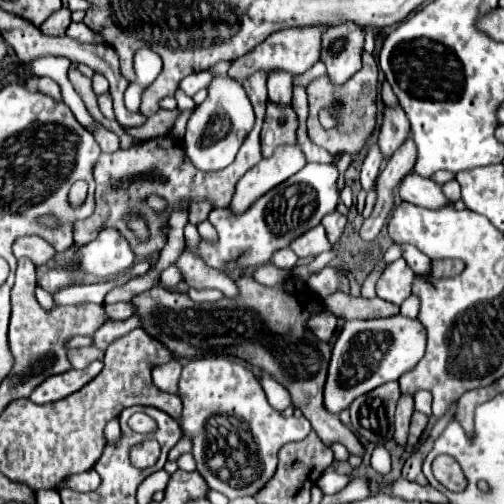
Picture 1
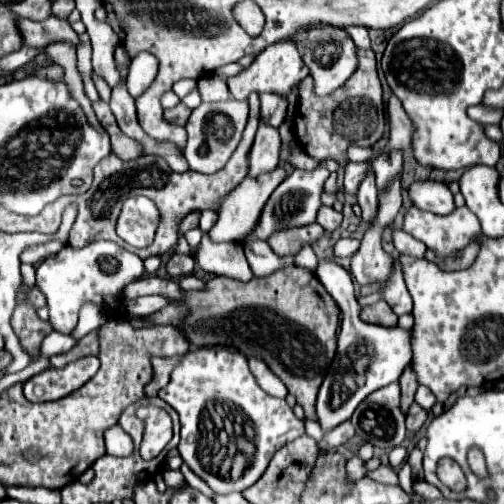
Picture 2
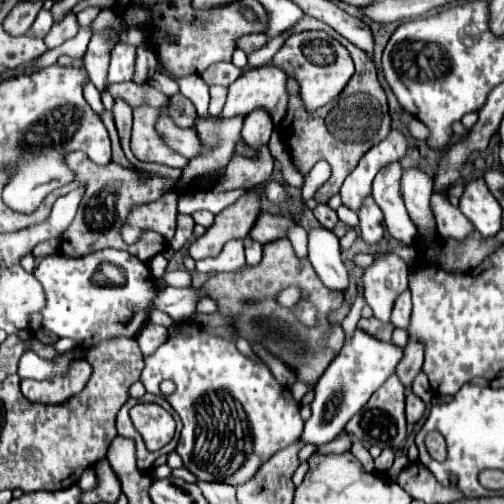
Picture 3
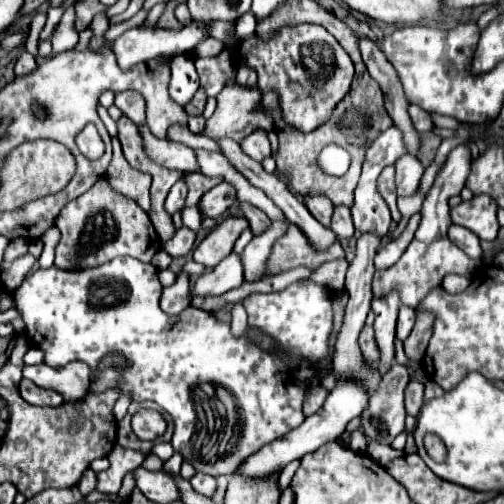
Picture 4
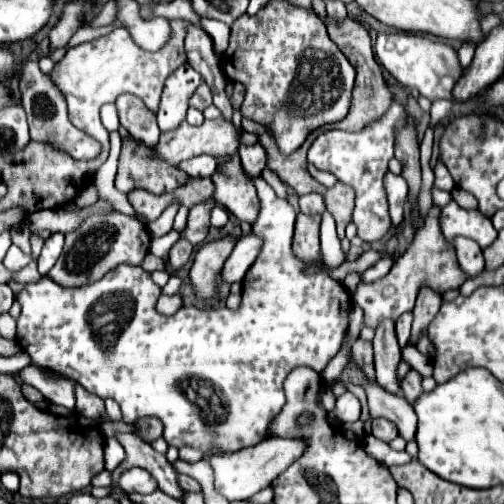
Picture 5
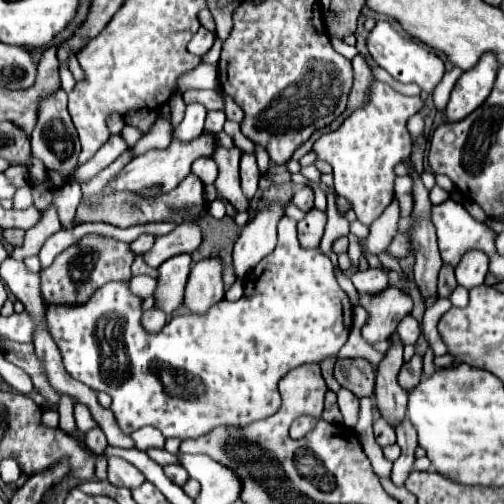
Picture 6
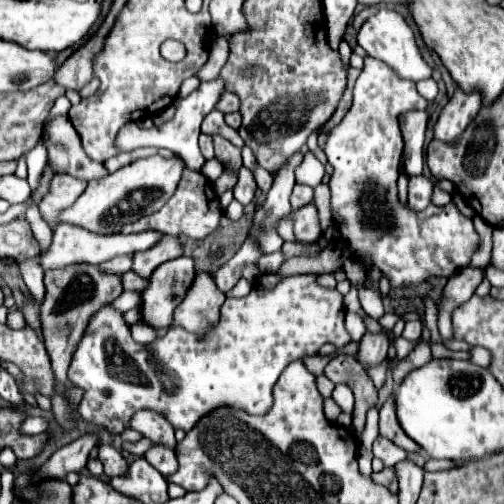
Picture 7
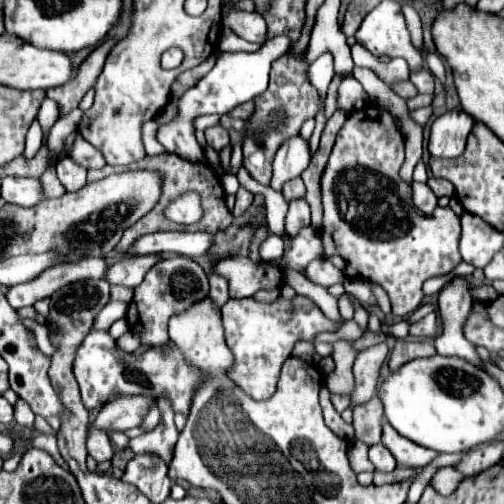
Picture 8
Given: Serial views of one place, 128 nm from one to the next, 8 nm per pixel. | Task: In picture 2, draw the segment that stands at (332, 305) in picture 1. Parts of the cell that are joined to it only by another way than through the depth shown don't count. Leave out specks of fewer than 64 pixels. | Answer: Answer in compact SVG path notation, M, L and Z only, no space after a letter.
M384 300L376 302L374 306L362 308L360 318L362 318L364 322L378 324L378 326L386 326L386 328L394 328L394 326L396 326L396 322L398 322L398 316L392 312L392 308L390 308Z

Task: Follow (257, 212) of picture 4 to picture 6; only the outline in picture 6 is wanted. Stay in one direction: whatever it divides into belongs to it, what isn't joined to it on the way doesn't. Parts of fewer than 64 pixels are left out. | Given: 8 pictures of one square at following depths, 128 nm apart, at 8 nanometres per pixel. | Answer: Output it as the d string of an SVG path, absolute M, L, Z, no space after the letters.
M218 146L212 154L212 160L218 164L218 178L214 182L218 194L232 202L236 210L248 210L248 200L240 190L240 176L238 176L238 162L242 152L238 148L222 148Z

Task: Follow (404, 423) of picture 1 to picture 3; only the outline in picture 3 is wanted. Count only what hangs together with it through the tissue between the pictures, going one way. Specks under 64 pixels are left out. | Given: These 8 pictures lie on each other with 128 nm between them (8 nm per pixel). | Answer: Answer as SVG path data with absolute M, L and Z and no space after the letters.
M408 340L406 348L404 348L404 356L402 356L400 364L396 366L396 374L406 384L406 388L410 388L414 376L422 368L422 354L424 354L424 344L420 344L418 340Z

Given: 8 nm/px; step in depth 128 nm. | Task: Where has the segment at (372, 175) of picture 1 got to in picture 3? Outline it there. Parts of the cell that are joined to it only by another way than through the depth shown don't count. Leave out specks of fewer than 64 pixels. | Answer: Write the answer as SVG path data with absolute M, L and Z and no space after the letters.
M370 198L360 208L360 236L366 244L378 244L384 238L384 214L378 204Z

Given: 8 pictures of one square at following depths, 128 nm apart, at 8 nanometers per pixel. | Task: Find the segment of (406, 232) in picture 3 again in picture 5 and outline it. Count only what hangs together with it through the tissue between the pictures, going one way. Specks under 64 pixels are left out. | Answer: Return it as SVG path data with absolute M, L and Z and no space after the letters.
M392 172L386 174L384 178L384 188L388 194L388 202L390 202L390 218L392 224L398 228L404 220L404 212L406 212L406 196L408 196L408 184L402 176L396 176Z

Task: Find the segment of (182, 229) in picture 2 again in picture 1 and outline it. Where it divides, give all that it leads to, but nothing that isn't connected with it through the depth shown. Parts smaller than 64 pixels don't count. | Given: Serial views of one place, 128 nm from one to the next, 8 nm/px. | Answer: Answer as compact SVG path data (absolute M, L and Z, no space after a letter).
M204 202L204 204L192 204L190 206L190 214L188 214L188 222L190 224L200 224L202 220L208 218L208 212L212 210L212 204Z

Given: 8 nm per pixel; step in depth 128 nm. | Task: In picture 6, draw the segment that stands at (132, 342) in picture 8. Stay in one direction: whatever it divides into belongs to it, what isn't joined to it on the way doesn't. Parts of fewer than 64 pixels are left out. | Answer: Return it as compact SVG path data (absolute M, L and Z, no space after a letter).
M150 308L142 314L142 328L146 332L160 332L164 324L166 324L166 314L158 312L158 308Z

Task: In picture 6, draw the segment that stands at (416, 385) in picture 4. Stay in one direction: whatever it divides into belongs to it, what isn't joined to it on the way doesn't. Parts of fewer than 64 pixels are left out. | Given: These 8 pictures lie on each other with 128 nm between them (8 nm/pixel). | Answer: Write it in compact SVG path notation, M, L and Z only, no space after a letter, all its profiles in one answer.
M414 354L410 362L406 362L398 374L398 382L404 390L412 388L412 384L416 384L416 380L422 378L422 354Z

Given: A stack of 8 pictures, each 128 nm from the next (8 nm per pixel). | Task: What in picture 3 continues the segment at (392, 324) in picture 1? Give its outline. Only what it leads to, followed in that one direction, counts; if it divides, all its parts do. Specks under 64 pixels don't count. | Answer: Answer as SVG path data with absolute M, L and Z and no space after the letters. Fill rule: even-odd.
M314 226L308 232L308 260L312 262L316 274L320 276L320 280L332 288L332 290L340 290L344 292L348 286L348 270L340 258L340 246L338 246L338 238L322 228L322 226ZM356 328L354 338L340 350L340 354L330 362L326 372L320 376L312 400L312 416L304 424L304 432L298 438L304 444L324 446L332 442L346 426L346 422L368 402L374 390L378 390L390 374L394 374L398 360L402 358L402 348L390 342L376 342L366 332Z

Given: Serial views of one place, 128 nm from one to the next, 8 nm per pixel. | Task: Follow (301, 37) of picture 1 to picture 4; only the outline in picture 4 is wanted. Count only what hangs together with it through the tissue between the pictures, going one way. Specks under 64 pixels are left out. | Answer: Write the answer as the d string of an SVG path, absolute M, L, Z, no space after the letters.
M238 84L224 88L218 96L218 108L212 118L206 120L206 128L200 136L210 140L232 138L234 142L242 142L246 134L250 136L258 128L272 130L272 120L264 112L256 112L258 104L260 92L256 92L256 88L248 90Z

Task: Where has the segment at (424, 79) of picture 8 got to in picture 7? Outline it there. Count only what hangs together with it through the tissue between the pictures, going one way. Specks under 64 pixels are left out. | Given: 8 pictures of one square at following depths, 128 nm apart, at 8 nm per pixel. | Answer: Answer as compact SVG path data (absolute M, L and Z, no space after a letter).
M432 78L416 82L416 88L418 88L420 96L424 96L428 102L432 102L436 98L436 94L438 94L438 86L436 86L436 82Z

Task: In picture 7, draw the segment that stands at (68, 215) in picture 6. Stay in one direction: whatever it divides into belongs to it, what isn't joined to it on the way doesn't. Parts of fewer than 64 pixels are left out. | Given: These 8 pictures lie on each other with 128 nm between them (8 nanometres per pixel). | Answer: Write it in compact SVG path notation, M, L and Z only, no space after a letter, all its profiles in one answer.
M60 224L60 228L54 230L52 244L48 246L46 252L40 254L40 266L42 270L54 270L54 268L66 268L70 264L102 264L106 260L112 260L116 256L132 256L136 252L150 250L156 246L164 234L160 232L140 232L140 234L130 234L130 236L96 236L92 232L84 232L84 228L72 228L70 224Z

